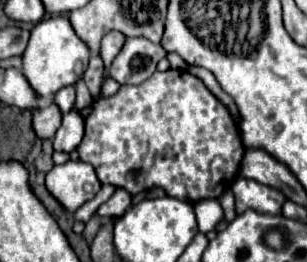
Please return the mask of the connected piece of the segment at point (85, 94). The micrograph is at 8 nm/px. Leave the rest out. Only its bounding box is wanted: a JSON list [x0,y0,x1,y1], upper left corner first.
[76,80,94,110]

